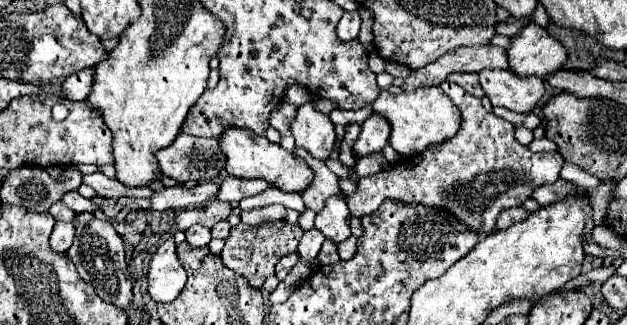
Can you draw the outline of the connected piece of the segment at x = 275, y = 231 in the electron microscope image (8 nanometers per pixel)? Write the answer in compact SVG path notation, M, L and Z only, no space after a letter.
M288 221L266 223L260 227L248 227L240 223L230 231L224 251L220 253L220 259L228 269L240 273L248 281L248 285L254 285L254 289L262 289L264 281L270 275L274 275L274 265L278 263L278 259L288 253L296 253L296 247L302 235L304 231L300 229L300 225L290 225Z

